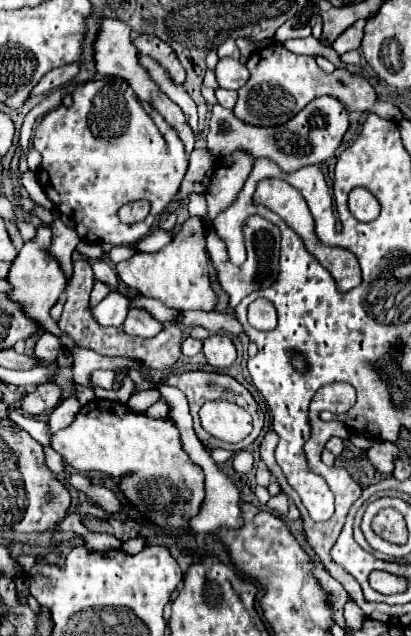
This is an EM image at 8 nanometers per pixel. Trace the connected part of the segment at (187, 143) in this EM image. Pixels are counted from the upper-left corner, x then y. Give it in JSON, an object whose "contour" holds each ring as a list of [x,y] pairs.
{"contour":[[[100,17],[100,29],[98,29],[96,41],[94,41],[94,61],[96,61],[96,71],[100,75],[110,75],[110,77],[122,77],[122,79],[126,79],[128,85],[138,95],[138,99],[150,103],[176,129],[178,137],[182,139],[182,143],[186,147],[186,153],[190,155],[194,151],[196,137],[194,137],[192,129],[188,127],[182,109],[166,93],[160,91],[160,87],[150,79],[150,75],[146,73],[146,69],[142,69],[138,65],[138,59],[134,59],[134,45],[132,45],[132,39],[130,39],[130,27],[124,21],[112,19],[112,17]]]}

